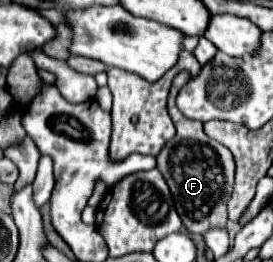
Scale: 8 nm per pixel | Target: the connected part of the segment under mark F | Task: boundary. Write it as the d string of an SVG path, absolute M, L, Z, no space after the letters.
M179 73L173 81L171 93L169 93L169 115L175 123L177 135L173 141L169 141L161 155L157 157L157 169L165 177L177 211L181 211L181 219L185 223L185 229L189 233L207 233L215 227L227 227L227 203L231 199L231 187L235 181L235 161L233 153L223 147L219 141L209 139L203 133L203 125L199 121L191 121L175 105L175 99L181 91L181 87L187 83L189 75Z

